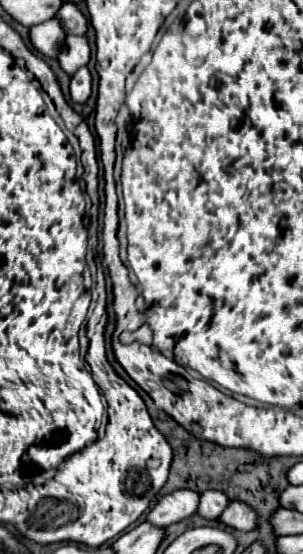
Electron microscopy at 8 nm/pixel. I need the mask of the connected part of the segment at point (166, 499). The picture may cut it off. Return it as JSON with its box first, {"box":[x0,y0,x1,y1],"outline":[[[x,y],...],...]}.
{"box":[147,490,199,528],"outline":[[[175,490],[167,496],[163,496],[155,508],[147,514],[149,524],[157,526],[157,528],[167,528],[175,522],[181,522],[189,516],[193,516],[193,512],[197,510],[197,502],[199,502],[199,494],[193,490]]]}

